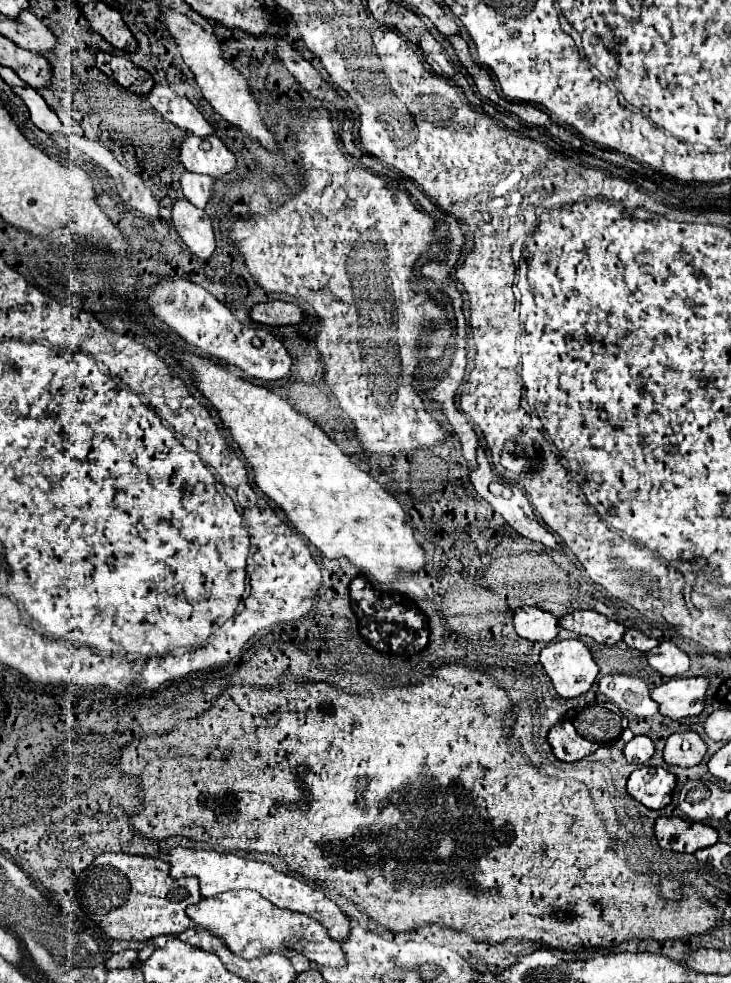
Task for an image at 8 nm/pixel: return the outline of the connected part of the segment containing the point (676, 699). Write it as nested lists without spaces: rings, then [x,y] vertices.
[[[671,679],[651,691],[651,699],[659,705],[659,713],[669,719],[693,717],[703,711],[707,679]]]

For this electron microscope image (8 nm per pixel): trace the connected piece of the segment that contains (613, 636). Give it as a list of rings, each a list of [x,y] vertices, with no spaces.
[[[573,611],[559,619],[559,625],[563,629],[575,631],[577,635],[587,635],[595,639],[597,643],[613,645],[623,637],[625,627],[607,619],[605,615],[599,615],[595,611]]]

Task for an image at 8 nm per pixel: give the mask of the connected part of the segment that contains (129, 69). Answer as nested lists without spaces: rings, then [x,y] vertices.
[[[97,53],[97,63],[95,65],[107,77],[115,79],[119,85],[127,87],[133,93],[145,95],[153,87],[153,77],[145,69],[141,69],[137,65],[131,65],[129,61],[121,59],[121,57],[111,57],[111,55],[105,55],[105,53]]]

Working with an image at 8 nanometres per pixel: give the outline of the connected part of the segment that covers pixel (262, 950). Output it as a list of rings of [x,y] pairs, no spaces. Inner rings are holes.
[[[239,889],[239,891],[227,891],[223,895],[215,895],[211,899],[203,899],[195,907],[189,907],[187,915],[197,923],[199,929],[207,929],[213,935],[225,939],[227,947],[243,959],[255,959],[271,951],[283,955],[291,955],[293,951],[297,951],[307,955],[313,963],[319,965],[339,967],[345,963],[341,943],[333,941],[321,923],[315,923],[315,919],[307,919],[305,915],[279,909],[255,891]]]

